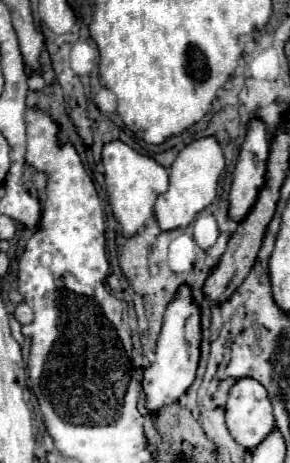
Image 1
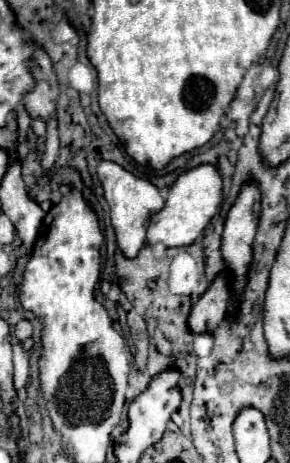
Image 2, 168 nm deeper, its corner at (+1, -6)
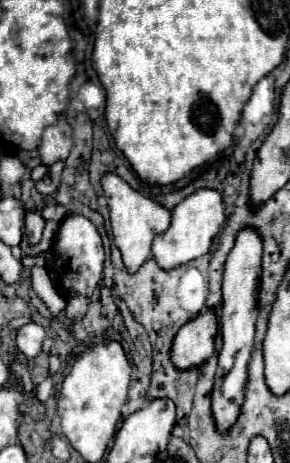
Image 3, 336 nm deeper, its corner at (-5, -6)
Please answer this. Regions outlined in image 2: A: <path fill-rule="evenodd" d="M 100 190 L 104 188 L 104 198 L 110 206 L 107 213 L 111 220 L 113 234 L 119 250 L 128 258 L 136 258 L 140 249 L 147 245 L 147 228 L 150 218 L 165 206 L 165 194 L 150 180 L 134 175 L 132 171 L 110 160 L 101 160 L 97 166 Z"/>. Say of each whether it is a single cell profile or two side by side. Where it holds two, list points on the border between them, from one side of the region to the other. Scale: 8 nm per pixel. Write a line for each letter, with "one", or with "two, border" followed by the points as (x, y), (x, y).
A: one

